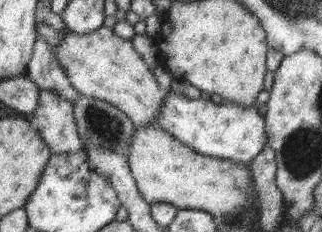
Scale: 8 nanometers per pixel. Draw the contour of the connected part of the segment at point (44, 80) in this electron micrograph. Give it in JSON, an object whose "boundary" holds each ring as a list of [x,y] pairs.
{"boundary":[[[39,33],[33,45],[33,54],[26,73],[38,87],[68,99],[70,105],[76,105],[78,98],[82,97],[72,87],[65,69],[57,62],[52,47]]]}

